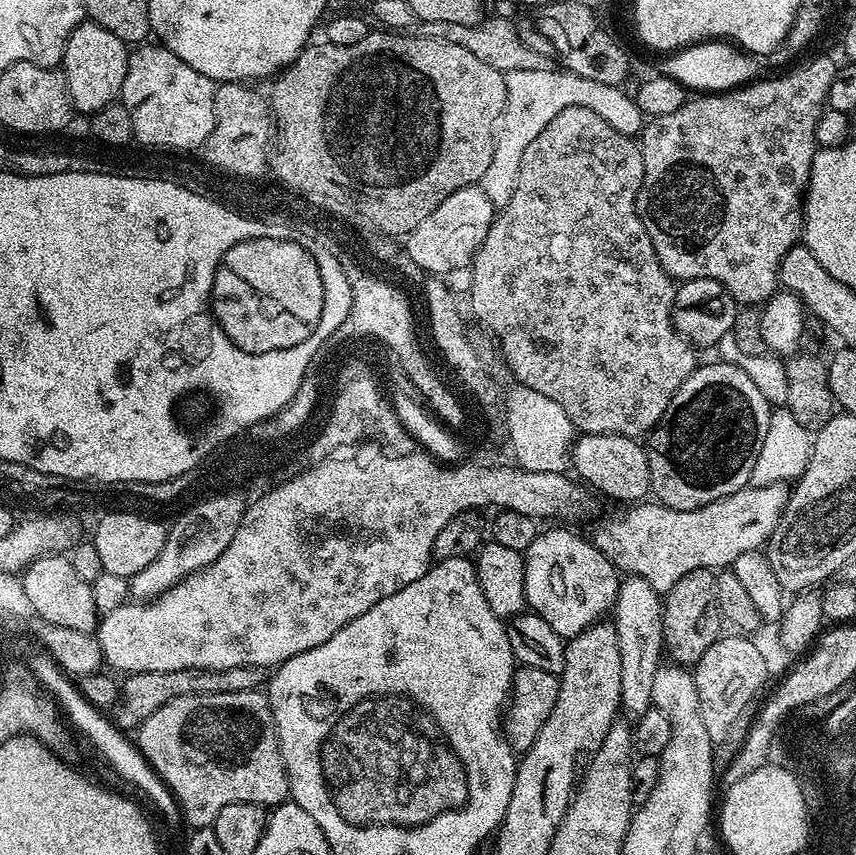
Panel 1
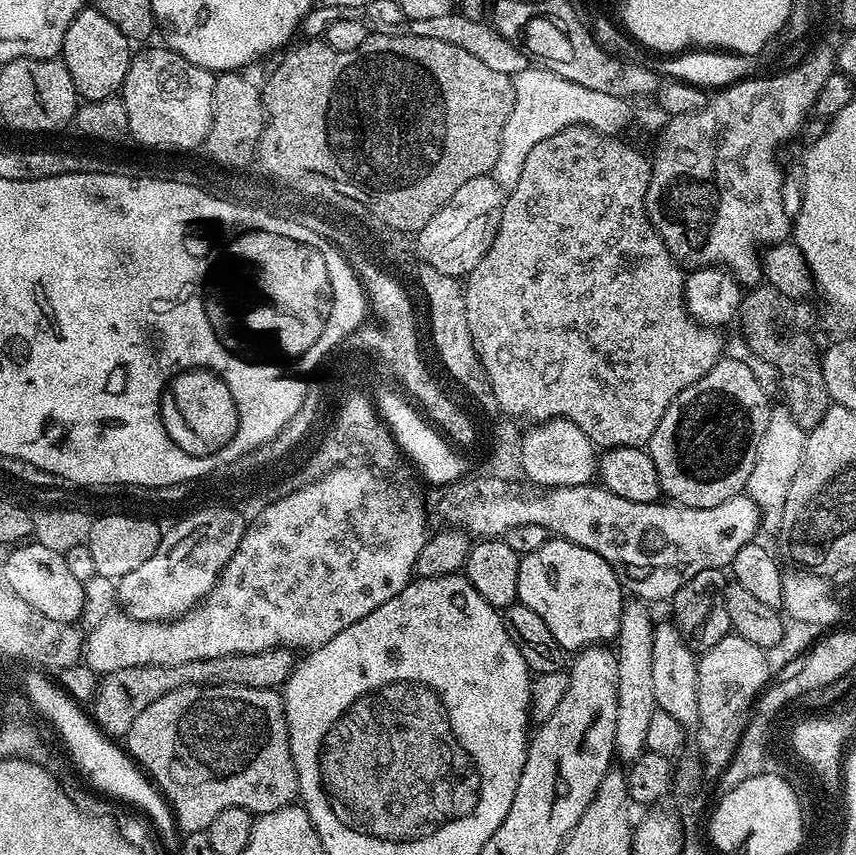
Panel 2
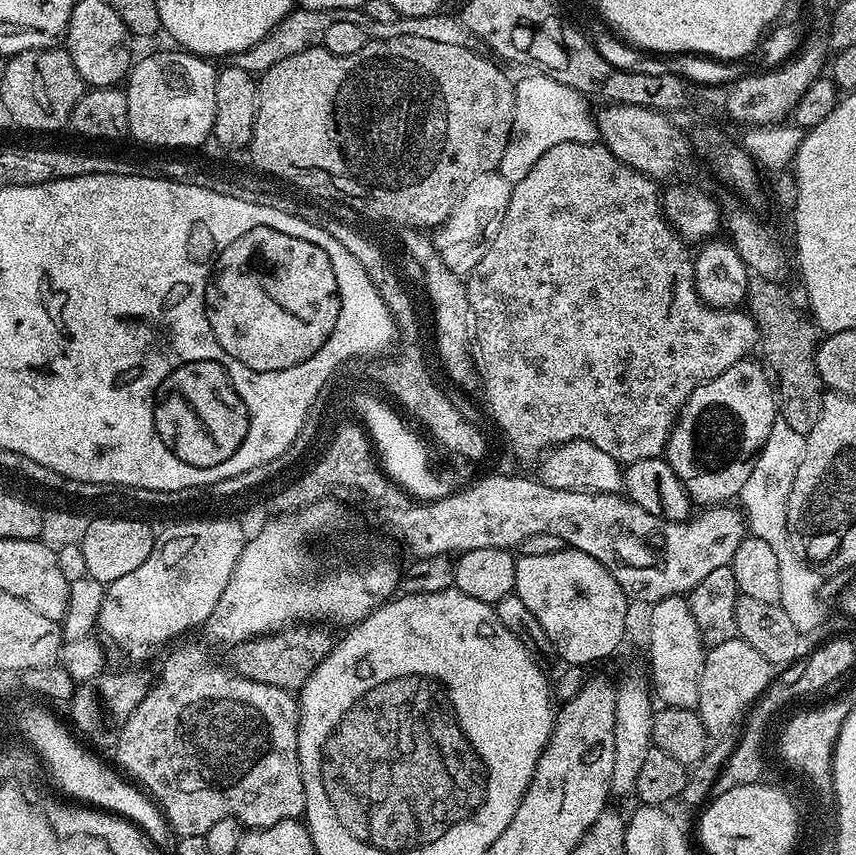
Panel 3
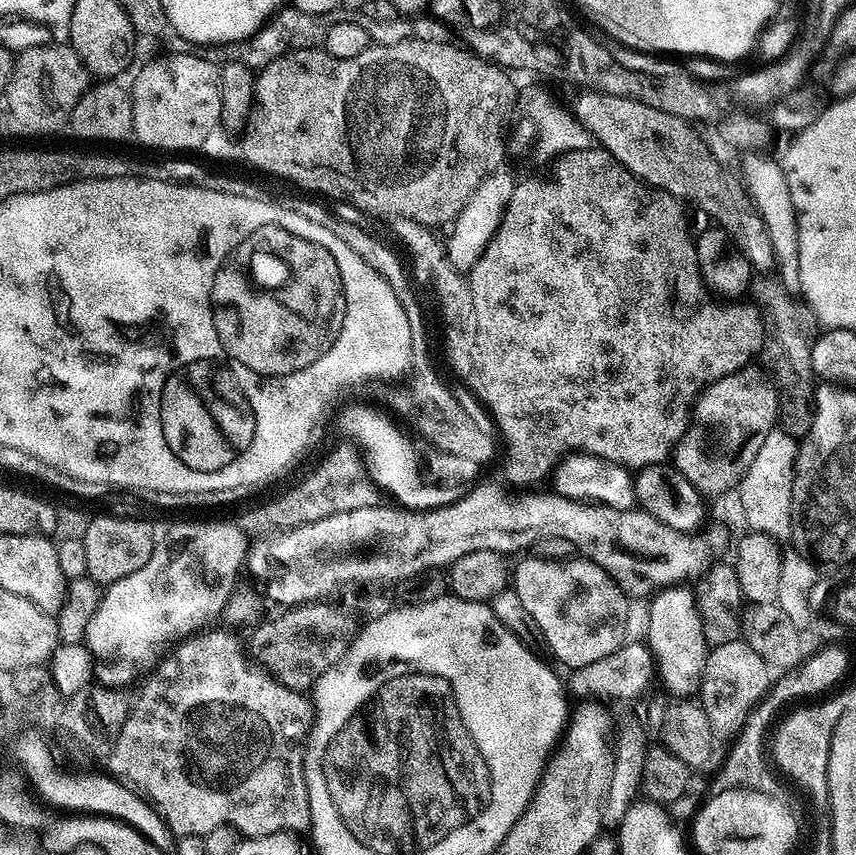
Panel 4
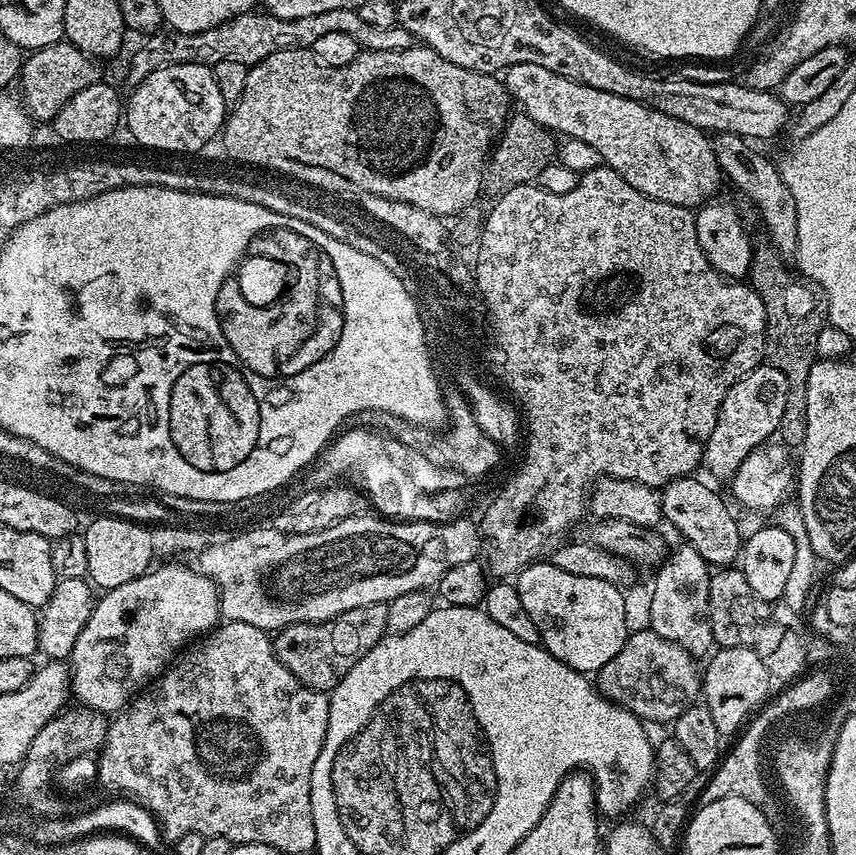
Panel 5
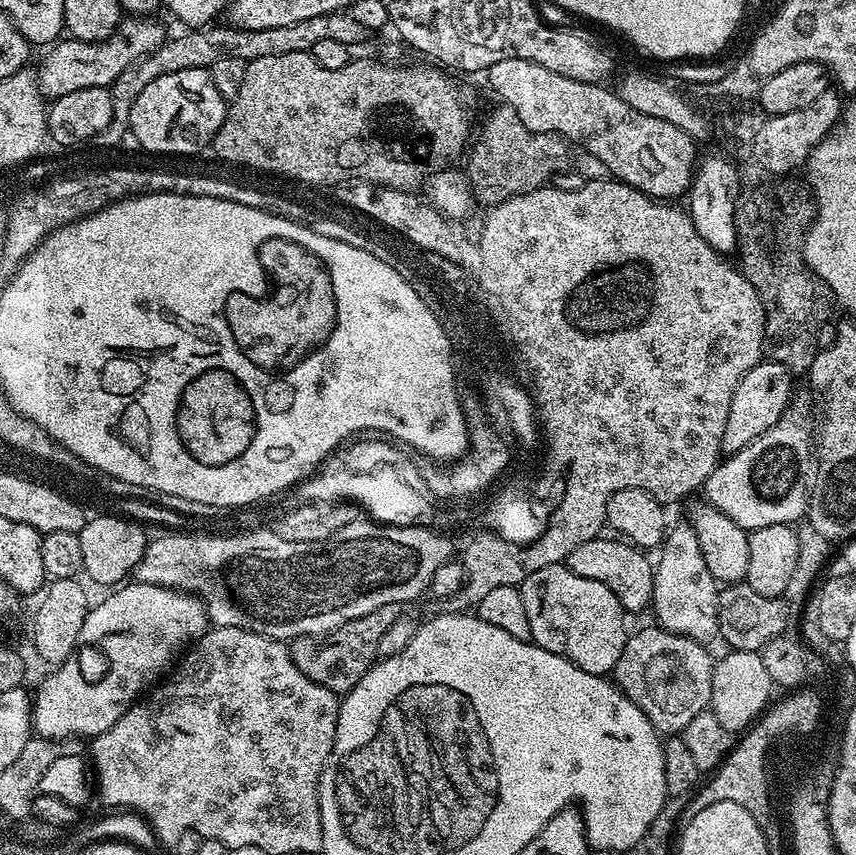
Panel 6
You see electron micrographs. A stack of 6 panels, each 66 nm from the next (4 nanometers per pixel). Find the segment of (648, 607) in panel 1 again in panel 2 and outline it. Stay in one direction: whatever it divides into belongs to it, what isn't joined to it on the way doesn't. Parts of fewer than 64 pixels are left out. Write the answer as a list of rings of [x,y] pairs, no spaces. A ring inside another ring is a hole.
[[[632,604],[627,605],[624,609],[624,614],[622,616],[622,622],[620,623],[620,630],[617,636],[617,639],[614,644],[615,653],[616,653],[616,661],[618,662],[618,709],[617,709],[617,721],[615,723],[615,746],[616,753],[619,759],[624,759],[624,762],[631,762],[636,760],[637,757],[641,755],[645,749],[646,735],[650,726],[650,717],[656,712],[656,699],[654,698],[654,678],[651,677],[651,667],[653,665],[653,630],[655,628],[653,620],[650,620],[650,616],[645,608],[645,605],[637,604],[638,606],[632,606]]]

